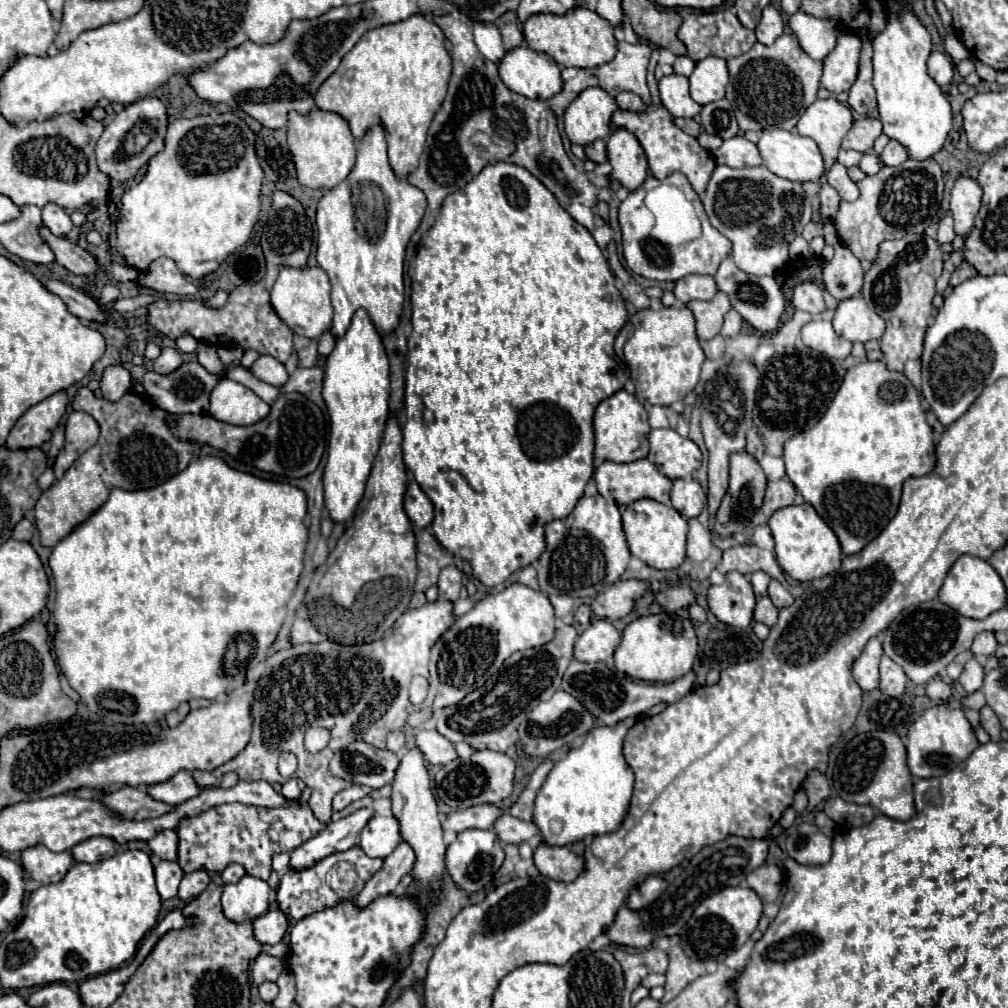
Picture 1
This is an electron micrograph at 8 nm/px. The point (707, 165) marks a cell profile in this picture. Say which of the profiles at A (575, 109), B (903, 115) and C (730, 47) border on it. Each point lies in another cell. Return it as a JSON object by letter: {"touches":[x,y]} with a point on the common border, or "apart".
{"A":{"touches":[611,118]},"B":"apart","C":"apart"}

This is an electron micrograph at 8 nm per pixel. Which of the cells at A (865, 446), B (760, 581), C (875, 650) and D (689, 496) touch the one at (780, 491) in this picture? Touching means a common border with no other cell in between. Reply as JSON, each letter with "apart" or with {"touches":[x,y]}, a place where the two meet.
{"A":{"touches":[792,483]},"B":"apart","C":"apart","D":"apart"}

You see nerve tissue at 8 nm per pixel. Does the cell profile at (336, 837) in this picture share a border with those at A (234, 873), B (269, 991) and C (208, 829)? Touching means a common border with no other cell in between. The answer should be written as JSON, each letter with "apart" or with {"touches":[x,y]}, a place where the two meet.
{"A":"apart","B":"apart","C":{"touches":[308,839]}}

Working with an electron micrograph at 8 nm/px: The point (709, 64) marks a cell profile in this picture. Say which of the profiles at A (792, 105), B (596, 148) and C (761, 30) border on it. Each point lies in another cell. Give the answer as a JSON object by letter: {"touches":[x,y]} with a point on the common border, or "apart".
{"A":{"touches":[728,77]},"B":"apart","C":"apart"}

